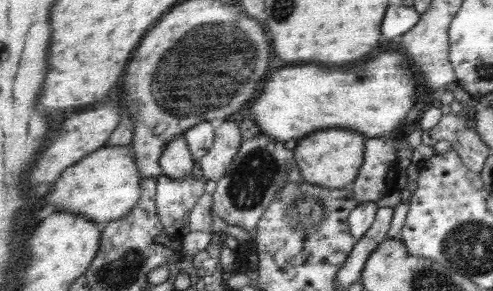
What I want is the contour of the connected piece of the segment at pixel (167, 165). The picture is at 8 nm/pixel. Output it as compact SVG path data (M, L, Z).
M181 135L165 149L161 165L165 175L173 179L187 179L199 171L199 162L191 151L187 137Z

